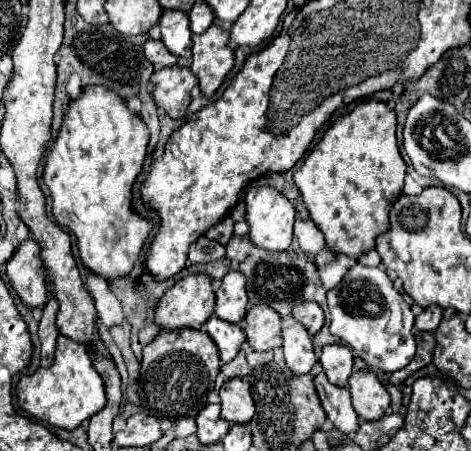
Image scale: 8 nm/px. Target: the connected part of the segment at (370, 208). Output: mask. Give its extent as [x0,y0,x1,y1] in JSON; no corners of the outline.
[294,100,406,260]

